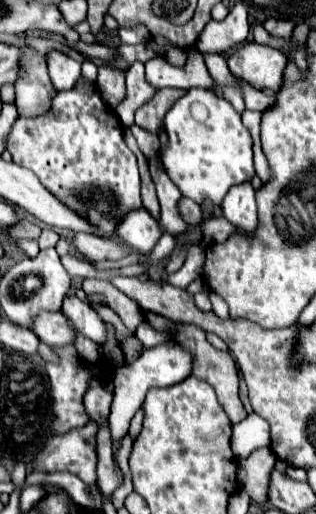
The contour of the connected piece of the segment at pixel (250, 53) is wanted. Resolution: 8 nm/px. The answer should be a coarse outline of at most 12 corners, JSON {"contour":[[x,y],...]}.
{"contour":[[244,43],[228,55],[234,75],[256,89],[280,89],[286,55]]}

